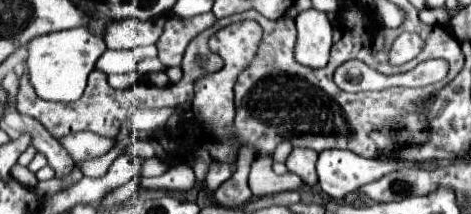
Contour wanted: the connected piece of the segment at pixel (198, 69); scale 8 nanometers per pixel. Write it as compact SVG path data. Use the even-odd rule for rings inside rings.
M229 16L229 18L223 18L223 20L217 20L211 28L207 28L205 32L201 32L197 38L191 40L191 44L187 46L185 50L185 56L183 56L183 78L177 82L177 84L171 84L171 86L165 86L165 88L157 88L153 84L147 84L147 82L137 82L135 86L131 88L123 88L123 90L115 90L109 86L107 82L107 74L103 74L101 70L93 70L89 74L89 82L87 82L87 88L85 88L85 94L83 98L79 98L79 102L71 103L58 103L41 100L33 90L31 90L31 84L27 82L27 74L23 74L21 78L21 86L19 86L19 94L17 94L17 110L21 114L29 114L33 116L35 120L39 120L51 136L55 138L61 138L69 132L75 132L75 130L89 130L89 132L95 132L103 138L115 138L115 134L119 132L119 126L125 122L127 114L133 113L137 108L165 108L165 106L179 106L179 104L185 104L185 102L191 102L193 100L193 84L197 78L213 72L213 68L221 69L223 66L223 60L219 62L219 56L209 56L209 38L219 32L221 28L225 28L227 24L231 24L235 18ZM197 54L203 54L207 58L205 66L197 66Z

